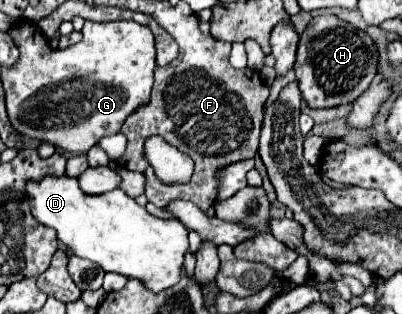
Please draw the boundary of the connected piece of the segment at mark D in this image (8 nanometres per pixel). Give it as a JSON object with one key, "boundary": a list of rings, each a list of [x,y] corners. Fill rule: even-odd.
{"boundary":[[[67,174],[43,176],[41,180],[27,180],[25,190],[27,190],[27,202],[29,202],[33,218],[39,224],[55,228],[57,240],[61,244],[65,244],[71,254],[99,264],[105,272],[117,272],[117,274],[125,274],[129,278],[143,280],[151,292],[161,292],[161,290],[177,284],[181,266],[183,266],[183,256],[189,250],[187,228],[179,220],[163,220],[163,218],[149,214],[143,206],[139,206],[121,188],[105,192],[105,194],[85,194],[79,188],[77,178],[71,178]]]}

